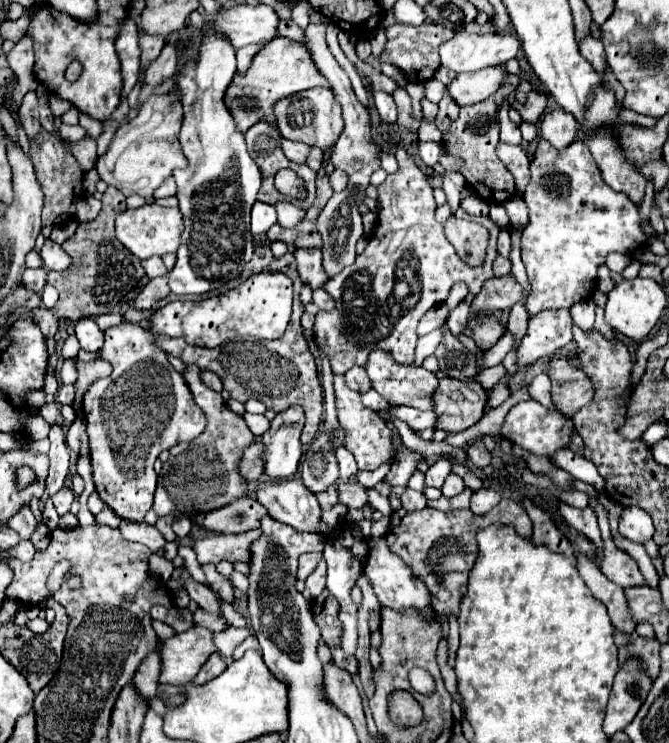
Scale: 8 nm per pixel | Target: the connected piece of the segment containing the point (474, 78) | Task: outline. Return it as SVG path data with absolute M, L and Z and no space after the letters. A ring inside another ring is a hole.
M502 66L484 68L478 72L464 72L464 74L458 74L458 78L448 84L448 88L460 106L476 104L492 96L504 84L506 74L508 70Z

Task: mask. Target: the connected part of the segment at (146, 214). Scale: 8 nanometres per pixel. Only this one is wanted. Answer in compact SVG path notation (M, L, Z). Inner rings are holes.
M144 204L136 210L124 210L116 218L116 238L140 260L150 256L164 256L176 252L180 246L180 234L184 230L184 220L178 208L164 208L158 204Z

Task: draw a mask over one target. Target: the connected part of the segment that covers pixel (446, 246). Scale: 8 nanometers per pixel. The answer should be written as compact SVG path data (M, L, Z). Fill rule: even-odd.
M404 148L396 150L396 160L400 166L398 172L378 186L378 202L382 204L382 210L366 250L356 256L352 266L344 268L324 284L324 290L334 298L336 306L330 312L320 310L316 314L312 332L318 348L330 360L332 374L346 374L352 366L364 368L372 350L388 350L396 362L412 364L420 318L436 304L444 302L456 282L464 280L470 292L478 294L484 280L494 276L492 262L498 254L498 226L484 216L470 216L462 208L457 210L455 217L476 220L490 232L484 264L480 268L468 268L446 240L444 226L434 218L436 200L426 174Z

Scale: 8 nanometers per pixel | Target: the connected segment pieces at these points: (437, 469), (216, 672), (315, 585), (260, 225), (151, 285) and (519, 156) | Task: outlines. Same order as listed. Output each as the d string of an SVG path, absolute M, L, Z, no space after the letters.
M440 458L438 462L434 462L434 464L430 466L430 470L426 472L424 486L426 486L426 488L430 488L430 486L434 486L434 488L442 488L446 476L450 474L450 468L452 468L452 462L446 460L446 458Z
M214 654L214 656L212 656L212 658L202 666L202 670L198 672L198 676L194 678L194 684L202 686L204 682L210 682L212 678L220 676L224 670L226 670L226 662L224 662L218 654Z
M324 558L318 562L318 566L316 566L316 570L308 576L308 580L306 580L306 588L304 588L304 598L306 600L312 600L312 598L316 598L322 590L326 588L326 562L324 562Z
M256 202L252 206L252 234L266 234L270 226L276 224L276 210L270 204Z
M168 276L152 278L152 280L142 288L142 292L136 296L134 308L138 308L138 310L150 310L158 300L166 298L168 294L170 294L170 288L168 288Z
M506 142L498 144L498 156L508 166L508 170L514 174L516 180L516 194L520 196L530 182L530 170L528 170L528 156L522 146L512 146Z

